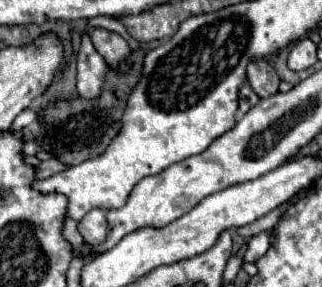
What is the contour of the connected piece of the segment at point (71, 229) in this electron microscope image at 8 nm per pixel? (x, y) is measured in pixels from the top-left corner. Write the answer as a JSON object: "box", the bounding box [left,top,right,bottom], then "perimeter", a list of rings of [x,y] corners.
{"box":[63,218,83,250],"perimeter":[[[67,218],[65,220],[65,226],[63,226],[63,236],[71,242],[71,246],[77,250],[77,248],[81,248],[83,246],[83,236],[81,236],[81,232],[77,230],[77,220],[71,220],[71,218]]]}

